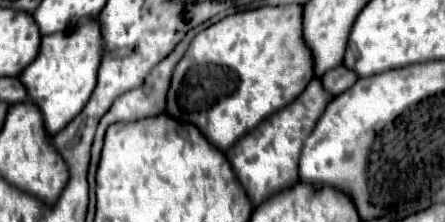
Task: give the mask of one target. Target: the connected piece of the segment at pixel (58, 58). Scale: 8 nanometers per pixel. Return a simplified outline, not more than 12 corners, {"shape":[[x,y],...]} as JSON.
{"shape":[[97,19],[45,35],[19,75],[59,133],[97,83]]}

